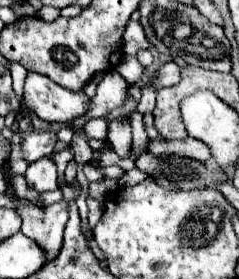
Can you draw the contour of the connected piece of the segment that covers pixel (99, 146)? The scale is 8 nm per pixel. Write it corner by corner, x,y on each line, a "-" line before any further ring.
104,138
104,140
90,140
90,146
92,146
92,150
94,150
94,158
90,160
90,164
96,164
96,162
100,160
100,154
102,154
106,148
112,148
112,144
110,144
108,138

